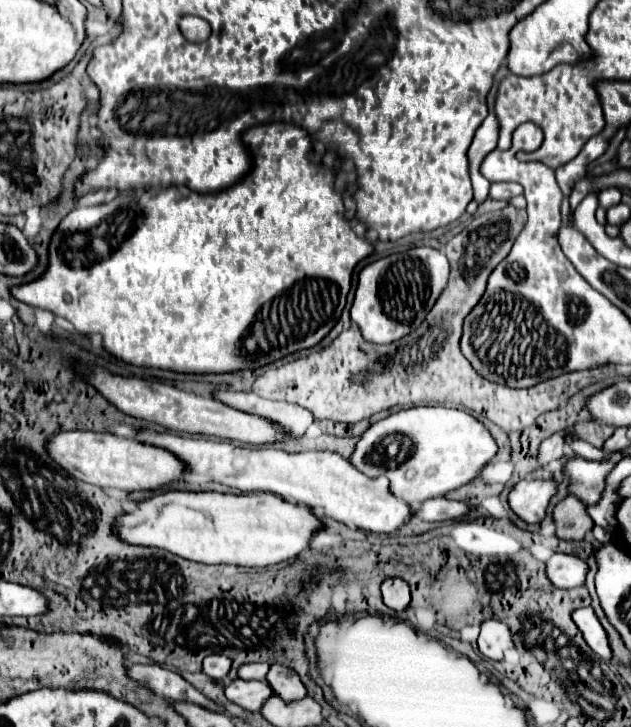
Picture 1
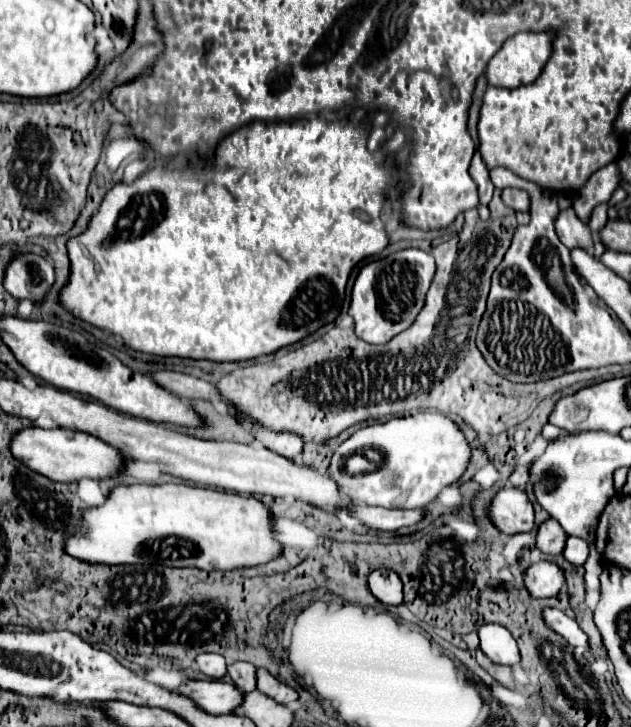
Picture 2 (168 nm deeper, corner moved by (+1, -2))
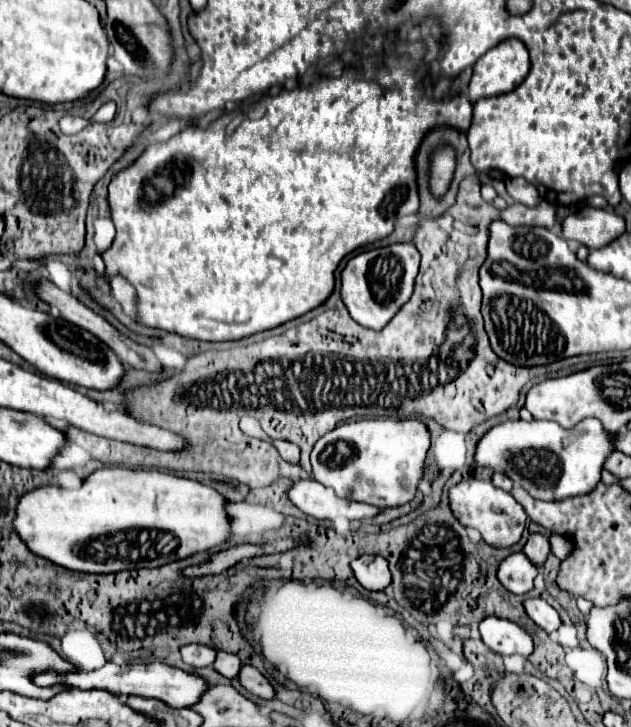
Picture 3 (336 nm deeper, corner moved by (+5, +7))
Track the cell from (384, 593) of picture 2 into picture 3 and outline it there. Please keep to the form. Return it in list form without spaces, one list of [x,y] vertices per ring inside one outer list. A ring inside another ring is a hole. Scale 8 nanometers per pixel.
[[[362,555],[352,561],[352,571],[362,587],[368,591],[382,591],[392,583],[388,561],[380,555]]]

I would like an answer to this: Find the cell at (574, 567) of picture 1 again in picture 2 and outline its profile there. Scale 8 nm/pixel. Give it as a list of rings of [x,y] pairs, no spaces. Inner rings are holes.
[[[548,560],[534,562],[522,574],[524,586],[532,598],[552,598],[564,588],[564,572]]]

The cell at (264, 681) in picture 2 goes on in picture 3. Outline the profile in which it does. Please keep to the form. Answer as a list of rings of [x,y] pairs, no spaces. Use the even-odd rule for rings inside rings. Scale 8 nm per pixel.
[[[244,665],[242,667],[242,671],[240,671],[240,683],[242,683],[242,687],[248,693],[252,693],[256,697],[262,697],[262,699],[274,699],[274,695],[276,695],[272,683],[256,667],[252,667],[252,665]]]

